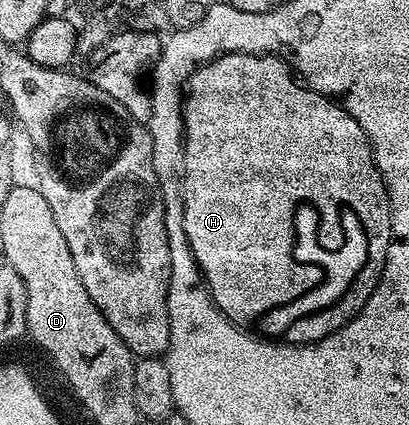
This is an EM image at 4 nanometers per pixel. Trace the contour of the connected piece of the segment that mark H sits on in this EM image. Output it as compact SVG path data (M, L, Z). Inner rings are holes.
M235 51L223 53L216 59L202 64L190 77L188 84L188 98L182 108L182 126L184 128L184 146L186 156L180 168L182 172L182 200L184 201L184 233L188 233L188 245L192 249L194 259L198 262L201 278L204 280L214 304L228 316L233 323L250 325L253 321L261 320L262 316L273 307L278 307L288 301L296 301L304 293L317 287L326 275L316 271L316 261L305 259L302 263L294 262L294 246L292 246L292 209L298 199L312 199L320 205L322 213L326 215L326 191L334 191L340 199L350 199L356 209L370 207L372 213L384 221L390 221L390 207L384 207L384 199L390 199L386 192L386 182L378 172L374 160L374 151L366 139L364 129L347 112L341 103L328 95L322 95L309 85L303 85L296 78L291 64L274 53L251 53L248 51ZM262 93L274 93L272 103L264 101Z

